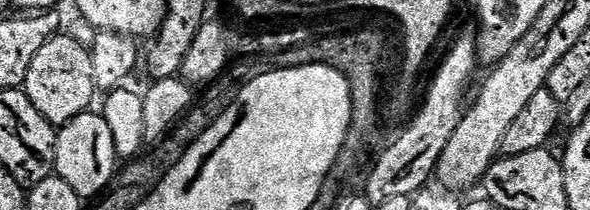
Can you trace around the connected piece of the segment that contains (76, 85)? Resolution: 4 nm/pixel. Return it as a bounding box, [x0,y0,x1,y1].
[24,36,96,128]

